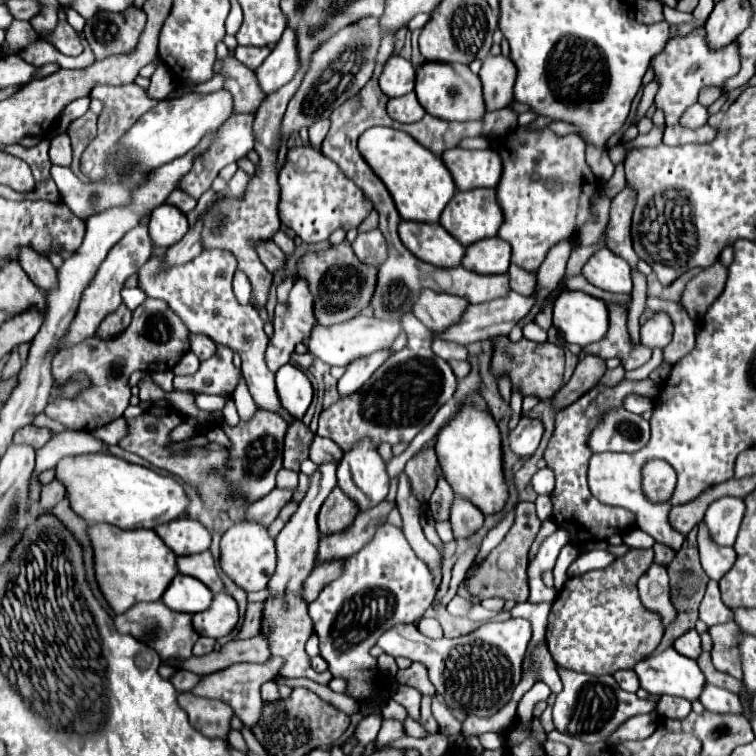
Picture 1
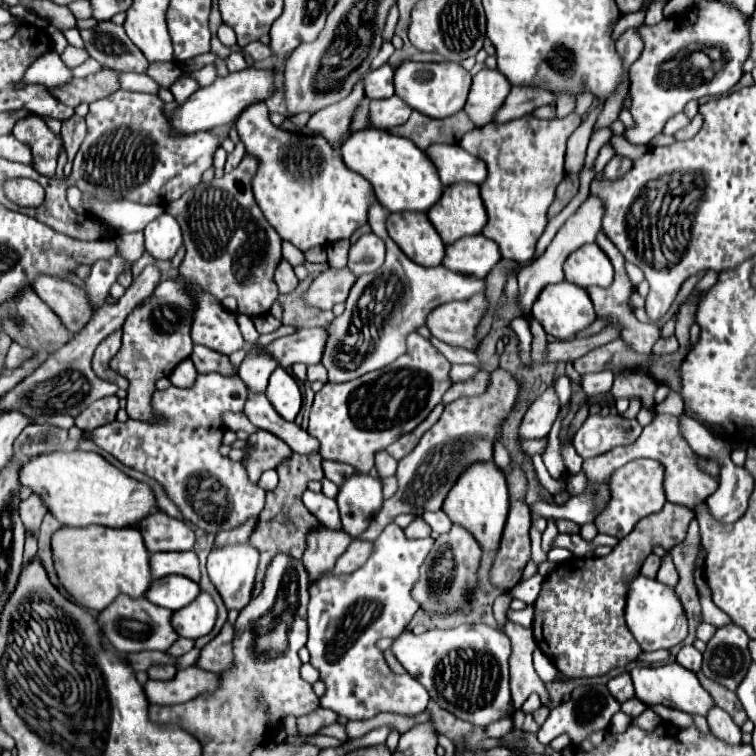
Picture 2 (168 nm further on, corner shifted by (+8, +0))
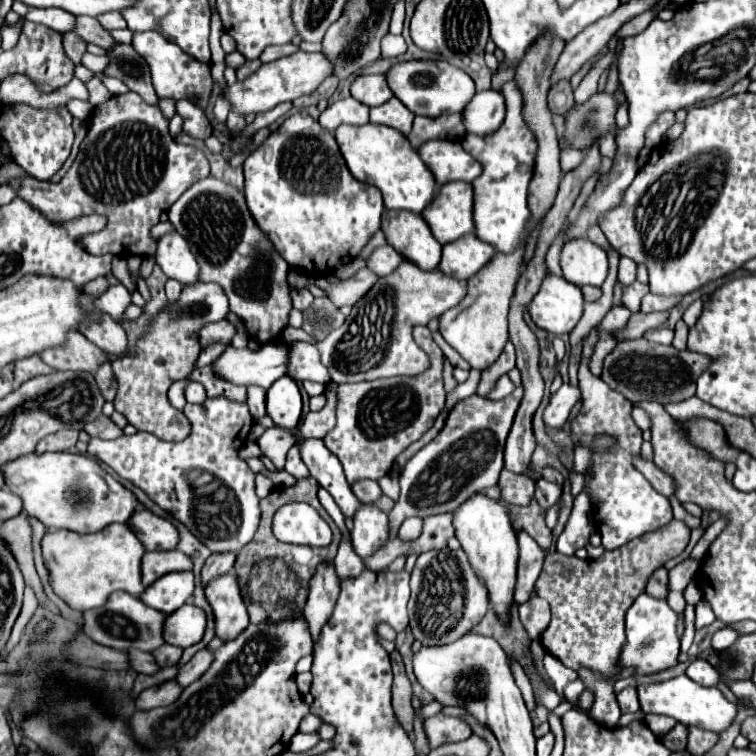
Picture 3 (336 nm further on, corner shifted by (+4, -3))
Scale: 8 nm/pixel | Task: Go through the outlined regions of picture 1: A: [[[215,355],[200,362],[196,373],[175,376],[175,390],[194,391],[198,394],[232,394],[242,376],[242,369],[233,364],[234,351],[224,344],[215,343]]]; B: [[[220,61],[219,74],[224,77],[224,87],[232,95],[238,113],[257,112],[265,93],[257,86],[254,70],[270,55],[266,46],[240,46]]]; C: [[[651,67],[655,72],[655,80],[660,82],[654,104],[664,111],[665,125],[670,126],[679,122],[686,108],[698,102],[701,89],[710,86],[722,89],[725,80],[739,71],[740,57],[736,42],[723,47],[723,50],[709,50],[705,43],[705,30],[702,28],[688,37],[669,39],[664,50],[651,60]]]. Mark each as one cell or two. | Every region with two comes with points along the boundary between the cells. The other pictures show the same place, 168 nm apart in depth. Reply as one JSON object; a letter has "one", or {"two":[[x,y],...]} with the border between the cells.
{"A":"one","B":{"two":[[232,53],[235,58],[252,72]]},"C":"one"}

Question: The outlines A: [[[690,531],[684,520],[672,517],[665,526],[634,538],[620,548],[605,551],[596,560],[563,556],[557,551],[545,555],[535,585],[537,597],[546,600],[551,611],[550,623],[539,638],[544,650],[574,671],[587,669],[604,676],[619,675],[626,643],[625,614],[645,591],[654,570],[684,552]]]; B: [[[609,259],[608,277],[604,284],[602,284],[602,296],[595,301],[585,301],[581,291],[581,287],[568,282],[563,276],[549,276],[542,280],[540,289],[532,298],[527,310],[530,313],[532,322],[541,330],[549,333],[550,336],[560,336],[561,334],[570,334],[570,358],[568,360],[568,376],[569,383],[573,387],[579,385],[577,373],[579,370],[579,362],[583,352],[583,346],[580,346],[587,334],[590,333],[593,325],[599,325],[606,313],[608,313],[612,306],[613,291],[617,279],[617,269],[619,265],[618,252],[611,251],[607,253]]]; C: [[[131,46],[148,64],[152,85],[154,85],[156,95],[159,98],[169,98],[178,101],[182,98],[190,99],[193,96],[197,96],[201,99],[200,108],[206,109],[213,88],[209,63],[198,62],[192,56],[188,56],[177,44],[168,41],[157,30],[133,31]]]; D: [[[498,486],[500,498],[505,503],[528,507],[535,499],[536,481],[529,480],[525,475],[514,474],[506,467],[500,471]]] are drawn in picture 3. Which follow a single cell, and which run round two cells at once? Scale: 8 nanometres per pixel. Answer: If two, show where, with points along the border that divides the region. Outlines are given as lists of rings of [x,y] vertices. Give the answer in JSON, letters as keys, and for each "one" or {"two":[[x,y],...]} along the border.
{"A":"one","B":{"two":[[585,301],[583,303],[583,313],[570,333]]},"C":"one","D":"one"}

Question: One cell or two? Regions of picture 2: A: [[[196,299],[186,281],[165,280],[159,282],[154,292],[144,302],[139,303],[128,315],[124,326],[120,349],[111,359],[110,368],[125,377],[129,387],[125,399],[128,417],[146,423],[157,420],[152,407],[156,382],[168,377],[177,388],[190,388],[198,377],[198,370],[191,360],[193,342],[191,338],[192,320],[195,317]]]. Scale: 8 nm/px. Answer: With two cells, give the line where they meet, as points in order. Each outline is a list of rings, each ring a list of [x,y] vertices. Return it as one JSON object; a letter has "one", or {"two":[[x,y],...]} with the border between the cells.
{"A":{"two":[[190,358],[182,360],[168,376]]}}

